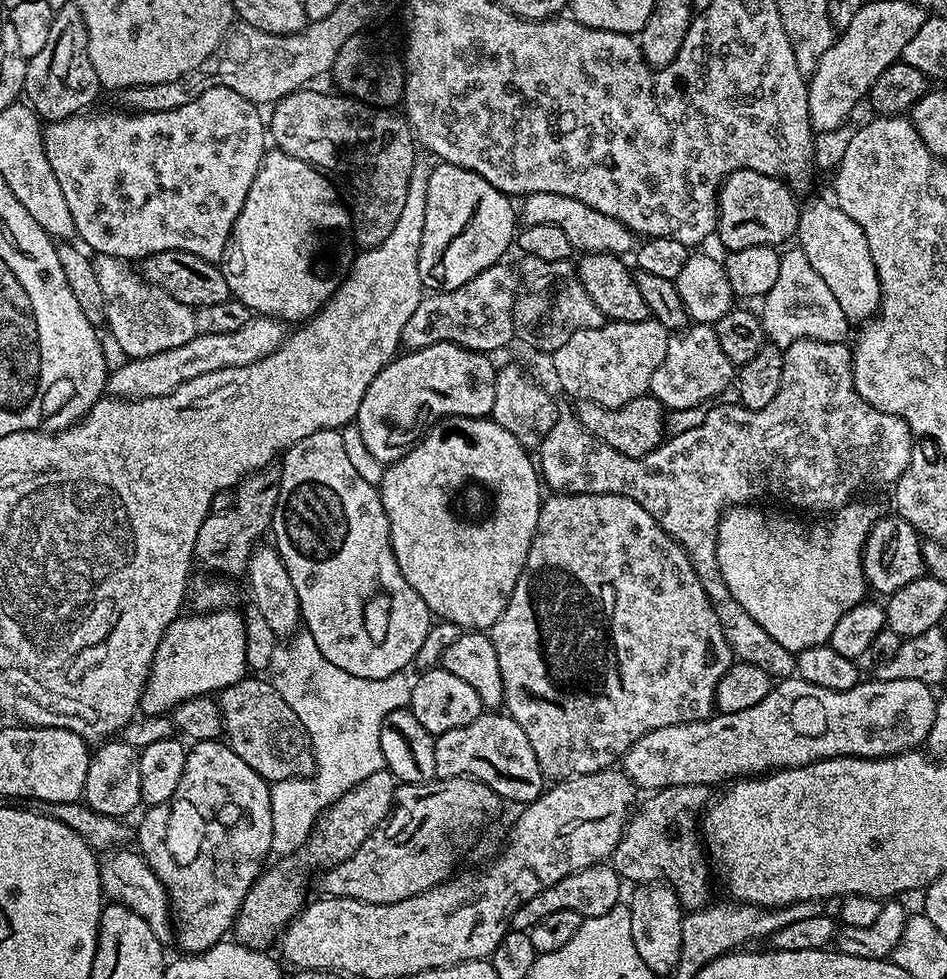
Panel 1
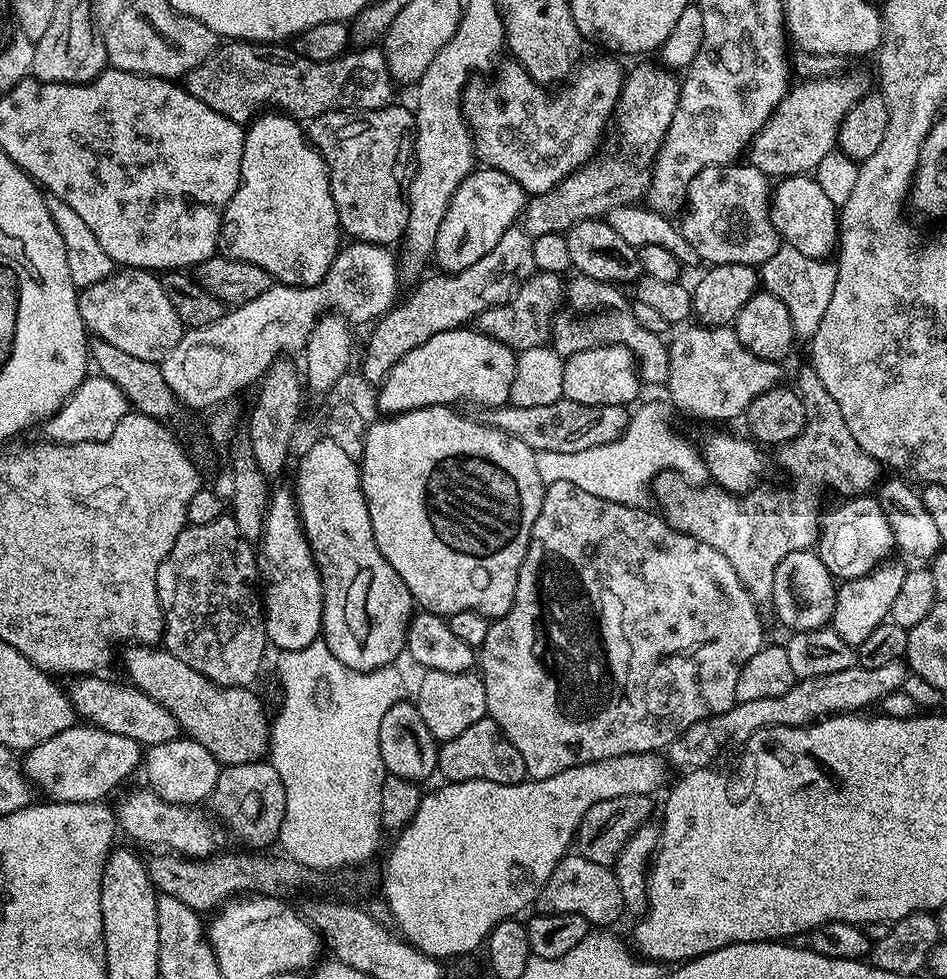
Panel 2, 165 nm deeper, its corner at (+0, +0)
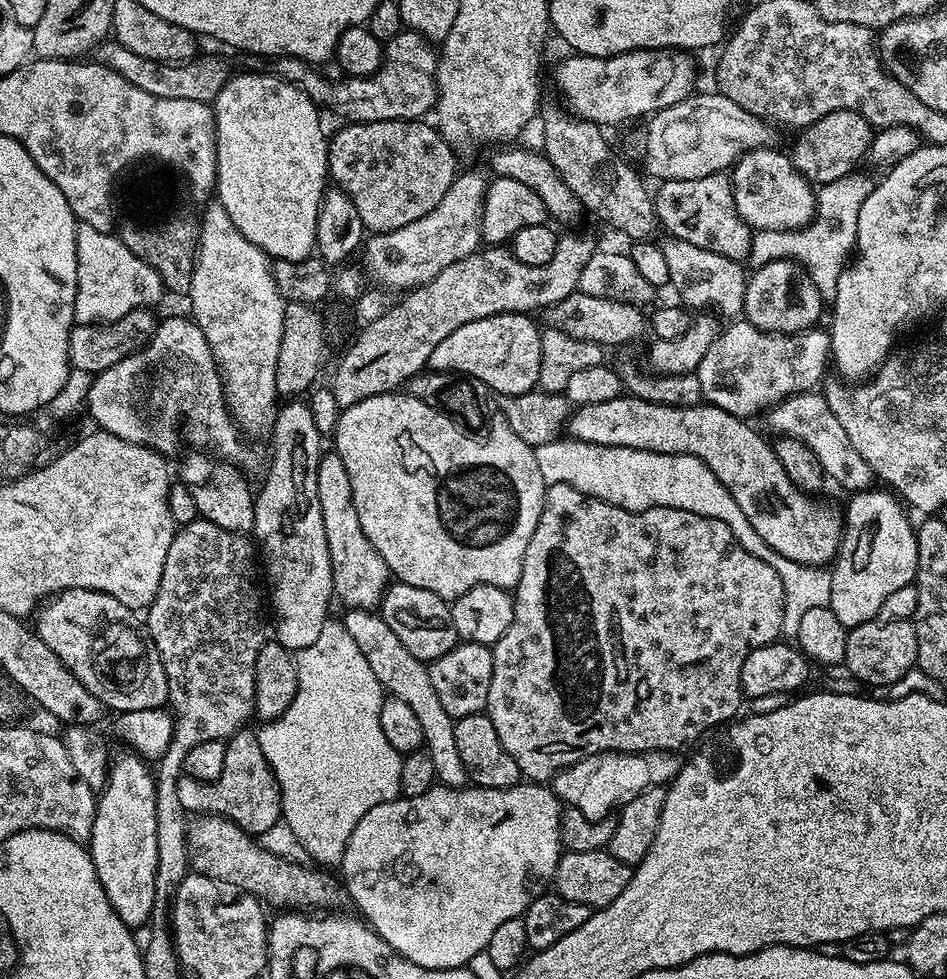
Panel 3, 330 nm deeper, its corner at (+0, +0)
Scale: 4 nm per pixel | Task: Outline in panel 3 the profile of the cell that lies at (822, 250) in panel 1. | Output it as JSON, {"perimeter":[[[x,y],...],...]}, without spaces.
{"perimeter":[[[775,147],[755,148],[736,161],[730,172],[732,193],[738,214],[746,223],[756,230],[778,230],[787,232],[797,228],[805,228],[816,217],[816,192],[808,179],[797,172],[792,165],[791,155],[787,151],[776,152]]]}

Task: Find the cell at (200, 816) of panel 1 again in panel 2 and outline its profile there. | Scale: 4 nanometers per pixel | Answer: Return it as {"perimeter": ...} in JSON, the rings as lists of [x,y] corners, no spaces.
{"perimeter":[[[271,762],[221,767],[216,788],[210,797],[211,804],[211,811],[218,817],[219,823],[227,831],[229,828],[242,843],[262,848],[256,850],[264,850],[267,844],[277,843],[286,814],[286,790]]]}

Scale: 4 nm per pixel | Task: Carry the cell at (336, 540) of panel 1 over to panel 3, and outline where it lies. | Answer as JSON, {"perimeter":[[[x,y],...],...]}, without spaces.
{"perimeter":[[[321,455],[318,466],[318,502],[322,506],[322,522],[326,526],[335,599],[341,600],[345,609],[375,609],[384,595],[384,589],[390,583],[390,573],[378,550],[374,550],[370,538],[362,534],[362,522],[358,522],[358,514],[354,510],[350,474],[346,474],[346,466],[342,466],[340,456]]]}

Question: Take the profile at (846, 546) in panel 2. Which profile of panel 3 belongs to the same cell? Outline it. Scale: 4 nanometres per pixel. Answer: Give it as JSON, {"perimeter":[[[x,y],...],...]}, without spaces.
{"perimeter":[[[622,394],[618,398],[610,398],[610,402],[598,402],[597,404],[581,404],[569,415],[566,425],[566,432],[573,440],[581,440],[598,446],[622,446],[623,448],[637,448],[638,450],[646,450],[647,452],[661,452],[662,454],[678,454],[679,456],[696,456],[702,463],[709,468],[718,478],[718,482],[722,482],[722,486],[734,498],[734,502],[738,502],[738,506],[742,506],[742,514],[746,514],[746,518],[750,518],[750,526],[754,526],[754,530],[758,530],[758,534],[762,538],[762,542],[766,542],[766,546],[770,546],[774,550],[778,550],[778,554],[782,554],[786,558],[790,558],[805,566],[828,566],[835,561],[836,554],[840,550],[840,537],[842,535],[842,516],[839,511],[835,512],[828,504],[815,504],[813,497],[809,493],[803,492],[798,486],[794,486],[794,482],[790,480],[786,474],[786,470],[782,466],[782,462],[778,462],[775,447],[771,443],[767,444],[754,429],[751,428],[747,419],[730,414],[721,408],[715,408],[713,404],[701,402],[694,406],[686,406],[685,408],[679,404],[649,404],[647,400],[638,398],[631,394]]]}

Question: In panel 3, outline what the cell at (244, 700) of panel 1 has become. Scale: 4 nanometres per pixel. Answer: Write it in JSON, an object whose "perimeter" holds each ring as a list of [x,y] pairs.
{"perimeter":[[[72,588],[57,593],[39,607],[34,618],[34,631],[48,649],[54,650],[55,656],[63,665],[86,686],[87,692],[98,698],[103,707],[110,707],[118,714],[156,709],[163,707],[168,701],[168,680],[161,654],[153,644],[147,625],[137,616],[135,609],[128,608],[112,595],[90,591],[88,588]]]}

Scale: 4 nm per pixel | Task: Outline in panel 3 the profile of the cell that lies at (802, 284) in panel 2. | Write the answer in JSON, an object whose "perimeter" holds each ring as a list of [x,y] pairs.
{"perimeter":[[[860,175],[843,176],[838,178],[838,182],[819,185],[816,192],[816,217],[807,227],[787,232],[757,231],[752,237],[747,263],[757,269],[763,264],[791,260],[808,271],[808,277],[812,279],[814,286],[818,286],[825,301],[835,300],[838,278],[843,274],[856,246],[858,210],[862,210],[862,202],[866,202],[874,187],[873,181]]]}

